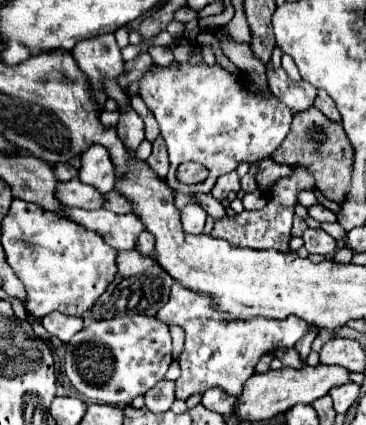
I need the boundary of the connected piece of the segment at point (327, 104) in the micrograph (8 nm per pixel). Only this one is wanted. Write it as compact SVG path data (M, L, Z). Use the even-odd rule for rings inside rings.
M322 89L318 91L318 97L316 97L314 107L316 107L316 109L320 109L328 119L332 119L332 121L340 123L340 113L338 113L338 109L336 109L336 105L334 105L332 97L328 97Z

